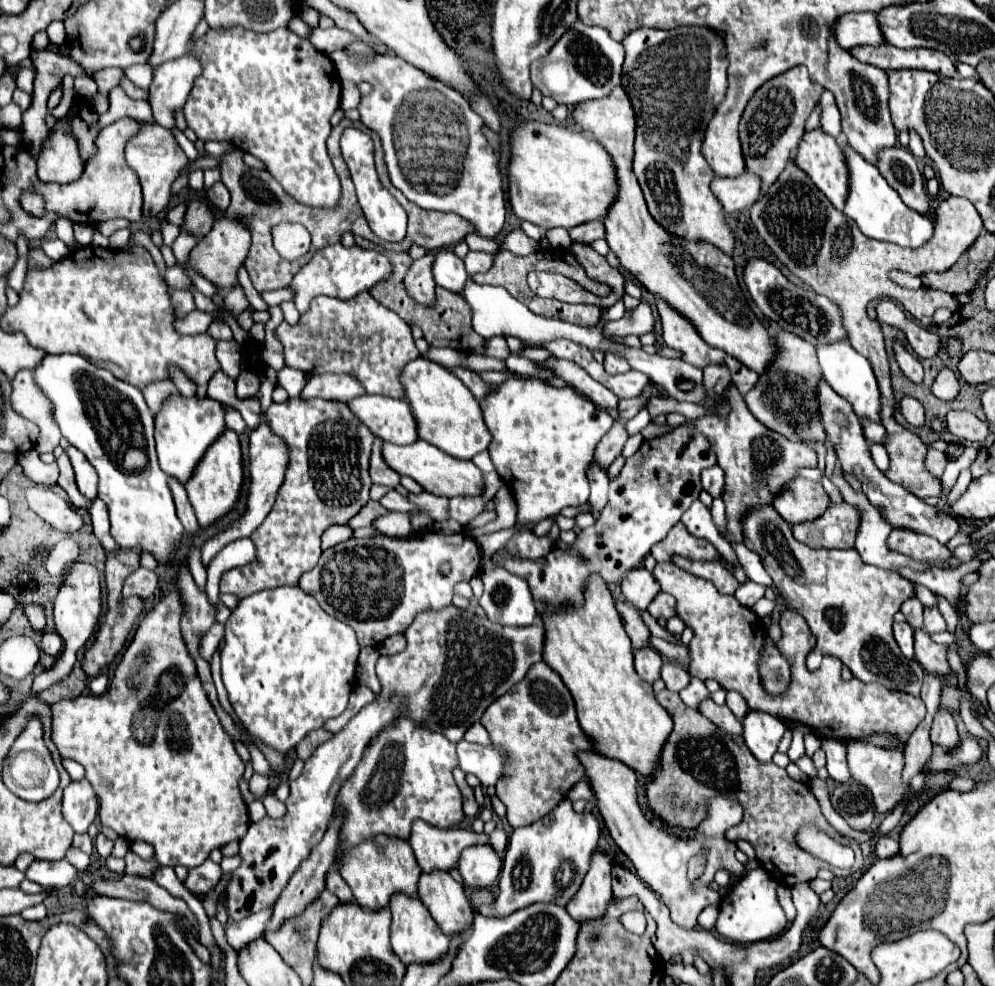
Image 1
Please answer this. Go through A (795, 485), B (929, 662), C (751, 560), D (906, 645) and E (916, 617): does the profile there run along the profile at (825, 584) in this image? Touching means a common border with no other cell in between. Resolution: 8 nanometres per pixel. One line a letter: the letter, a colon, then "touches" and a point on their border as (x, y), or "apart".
A: touches (780, 515)
B: touches (920, 664)
C: touches (761, 561)
D: touches (898, 645)
E: touches (904, 601)

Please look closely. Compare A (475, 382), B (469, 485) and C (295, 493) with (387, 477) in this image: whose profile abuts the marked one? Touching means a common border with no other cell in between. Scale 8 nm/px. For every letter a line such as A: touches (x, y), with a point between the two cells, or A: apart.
A: apart
B: touches (386, 462)
C: touches (369, 461)

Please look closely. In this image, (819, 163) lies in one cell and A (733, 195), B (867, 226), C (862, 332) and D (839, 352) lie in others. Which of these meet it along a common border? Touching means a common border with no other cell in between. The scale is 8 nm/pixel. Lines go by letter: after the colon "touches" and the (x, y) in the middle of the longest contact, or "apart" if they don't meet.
A: apart
B: touches (847, 173)
C: touches (815, 186)
D: apart

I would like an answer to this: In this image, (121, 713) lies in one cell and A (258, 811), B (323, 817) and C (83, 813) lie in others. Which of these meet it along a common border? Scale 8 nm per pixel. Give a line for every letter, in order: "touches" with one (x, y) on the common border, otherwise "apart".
A: touches (248, 813)
B: touches (246, 833)
C: touches (96, 796)

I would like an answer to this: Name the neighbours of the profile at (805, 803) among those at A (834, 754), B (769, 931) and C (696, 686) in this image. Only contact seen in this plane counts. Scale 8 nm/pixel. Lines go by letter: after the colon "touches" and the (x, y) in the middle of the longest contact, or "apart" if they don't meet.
A: apart
B: touches (770, 874)
C: touches (684, 702)

